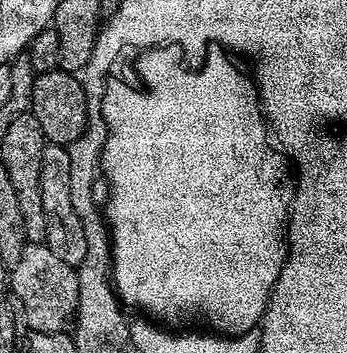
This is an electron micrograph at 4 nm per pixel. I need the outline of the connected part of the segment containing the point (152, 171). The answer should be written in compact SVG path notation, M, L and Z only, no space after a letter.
M210 44L201 62L201 69L197 72L197 147L185 147L185 139L161 139L161 135L147 135L147 123L141 117L143 113L125 113L127 109L107 109L109 105L102 105L106 141L101 152L100 168L104 184L105 181L109 184L109 202L104 202L103 213L107 218L109 239L113 247L113 288L116 289L122 306L130 310L138 309L138 314L148 315L161 323L181 321L184 317L202 317L209 324L206 326L210 330L224 335L252 333L260 326L271 291L283 271L289 211L295 188L295 173L291 162L271 140L258 86L246 70L245 74L243 70L233 66L232 59L234 60L222 46Z

